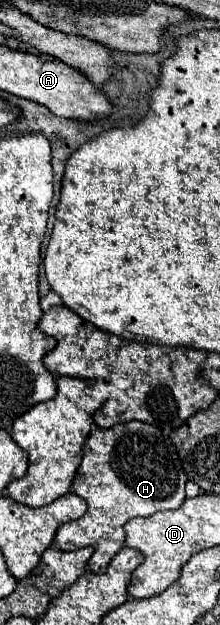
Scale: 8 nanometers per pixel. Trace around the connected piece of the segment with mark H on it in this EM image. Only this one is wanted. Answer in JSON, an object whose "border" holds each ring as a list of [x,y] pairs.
{"border":[[[129,421],[127,425],[121,423],[111,429],[95,429],[83,445],[83,461],[73,481],[73,491],[87,501],[87,513],[77,521],[63,523],[55,533],[53,545],[63,551],[75,551],[93,545],[95,551],[87,565],[93,573],[103,573],[113,555],[123,547],[123,525],[133,517],[149,517],[159,511],[181,507],[185,501],[185,483],[187,477],[177,457],[175,445],[163,437],[157,427],[143,421]]]}

